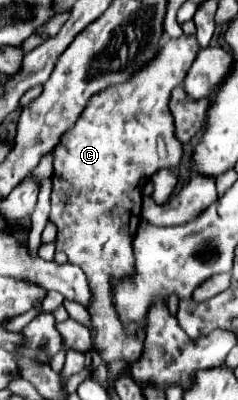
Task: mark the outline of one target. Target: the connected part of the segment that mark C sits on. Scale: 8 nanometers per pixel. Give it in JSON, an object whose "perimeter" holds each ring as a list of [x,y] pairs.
{"perimeter":[[[181,35],[179,39],[169,39],[161,49],[159,57],[131,77],[131,81],[123,81],[123,85],[111,85],[111,89],[103,89],[103,93],[95,93],[91,101],[87,101],[83,113],[75,121],[75,125],[63,133],[59,145],[53,149],[53,191],[51,191],[51,221],[57,225],[57,249],[65,251],[69,263],[81,267],[91,283],[95,293],[93,305],[89,307],[93,327],[97,329],[95,347],[109,363],[113,359],[135,361],[143,353],[143,331],[135,325],[135,331],[123,329],[123,323],[115,315],[115,307],[111,301],[111,275],[131,273],[135,269],[133,257],[133,239],[141,221],[141,201],[143,187],[149,183],[151,175],[161,167],[177,167],[183,155],[181,143],[175,139],[173,117],[169,111],[169,95],[171,91],[183,83],[193,59],[199,53],[199,43],[195,35]]]}

